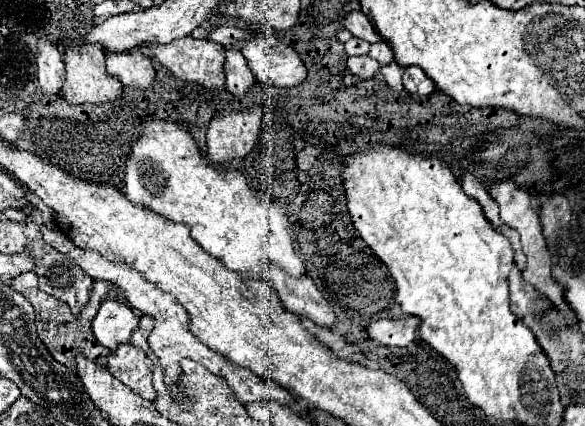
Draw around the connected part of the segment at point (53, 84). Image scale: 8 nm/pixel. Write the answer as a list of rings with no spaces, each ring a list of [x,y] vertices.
[[[40,40],[36,52],[36,64],[38,64],[38,80],[42,92],[58,94],[64,82],[64,62],[56,44],[48,40]]]

